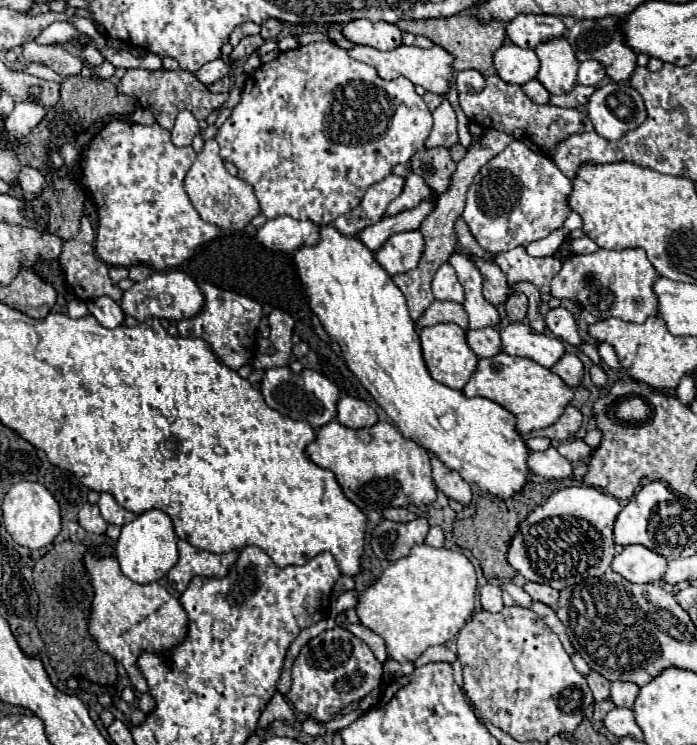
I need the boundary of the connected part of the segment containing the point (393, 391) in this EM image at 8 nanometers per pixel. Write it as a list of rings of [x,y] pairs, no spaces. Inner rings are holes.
[[[320,225],[320,243],[316,243],[316,247],[300,247],[300,251],[294,253],[294,263],[300,271],[300,281],[304,283],[310,309],[318,315],[326,333],[340,345],[346,365],[354,377],[370,391],[402,435],[436,453],[448,469],[458,471],[468,483],[476,483],[490,495],[506,499],[518,493],[530,473],[526,467],[528,447],[514,427],[514,415],[490,399],[468,399],[462,391],[450,389],[430,377],[422,359],[414,321],[406,309],[406,297],[394,285],[392,277],[376,263],[374,253],[358,237],[346,237],[334,225]]]

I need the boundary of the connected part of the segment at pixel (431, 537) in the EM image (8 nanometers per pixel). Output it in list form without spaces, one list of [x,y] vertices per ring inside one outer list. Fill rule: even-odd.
[[[430,527],[428,535],[426,535],[426,545],[430,547],[442,547],[444,545],[444,535],[442,535],[442,529],[440,527]]]

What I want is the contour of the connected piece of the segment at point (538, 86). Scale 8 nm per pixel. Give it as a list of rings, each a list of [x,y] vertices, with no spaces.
[[[530,79],[528,83],[522,85],[522,91],[534,101],[534,103],[548,103],[550,93],[542,87],[542,83],[538,79]]]

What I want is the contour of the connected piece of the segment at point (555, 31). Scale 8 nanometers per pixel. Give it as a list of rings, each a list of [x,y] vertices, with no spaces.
[[[518,15],[506,25],[506,39],[518,47],[534,49],[538,43],[564,35],[564,23],[556,15]]]

